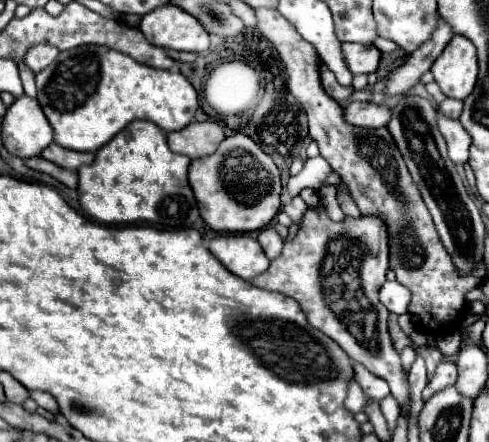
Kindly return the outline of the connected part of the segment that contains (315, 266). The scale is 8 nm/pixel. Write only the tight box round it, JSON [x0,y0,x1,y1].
[251,203,411,419]

